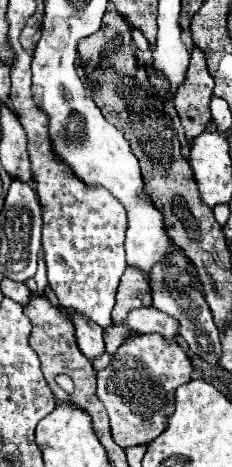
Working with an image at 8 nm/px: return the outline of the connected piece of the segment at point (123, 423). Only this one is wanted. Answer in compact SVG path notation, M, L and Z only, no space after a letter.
M156 333L126 339L112 357L112 363L96 373L98 397L108 409L112 439L122 449L154 441L164 427L168 427L168 415L172 415L176 403L176 387L188 383L192 379L190 375L192 363L180 343L172 343L172 339L164 339Z

